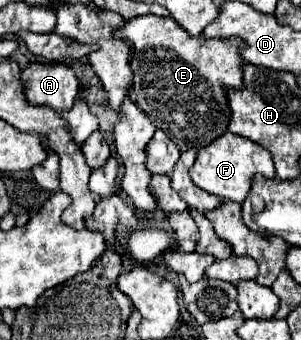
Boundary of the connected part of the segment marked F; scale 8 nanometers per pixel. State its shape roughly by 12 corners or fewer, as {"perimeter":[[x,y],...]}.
{"perimeter":[[225,132],[197,152],[191,180],[239,204],[271,154]]}

